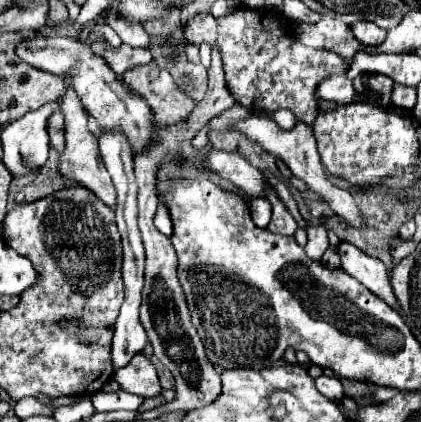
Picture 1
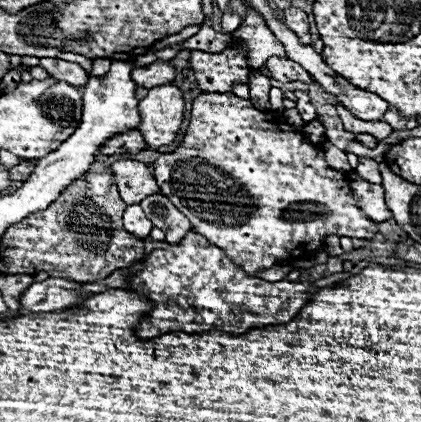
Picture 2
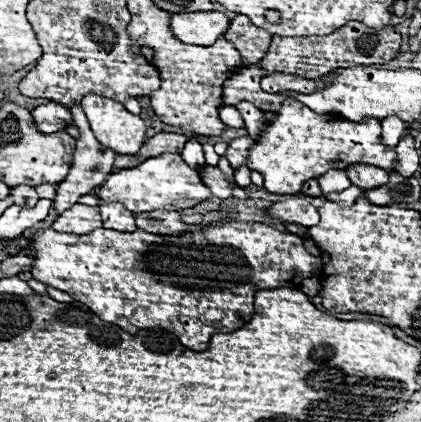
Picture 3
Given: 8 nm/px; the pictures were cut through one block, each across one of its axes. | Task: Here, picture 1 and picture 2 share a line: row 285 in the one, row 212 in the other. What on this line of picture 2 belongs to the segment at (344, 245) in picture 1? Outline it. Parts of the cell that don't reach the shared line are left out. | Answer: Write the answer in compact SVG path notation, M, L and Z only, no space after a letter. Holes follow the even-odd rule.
M350 172L350 188L354 192L360 210L368 218L372 218L374 222L384 222L392 216L384 204L384 188L380 184L370 184L362 180L356 172Z

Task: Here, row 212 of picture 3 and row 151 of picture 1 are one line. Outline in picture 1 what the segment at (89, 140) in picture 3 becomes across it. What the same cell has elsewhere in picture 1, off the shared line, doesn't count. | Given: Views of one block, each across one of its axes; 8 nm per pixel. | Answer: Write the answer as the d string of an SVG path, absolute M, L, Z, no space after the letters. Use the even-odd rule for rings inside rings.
M56 110L52 114L52 118L48 118L48 134L50 134L50 146L62 154L64 150L64 116L60 114L60 110Z

